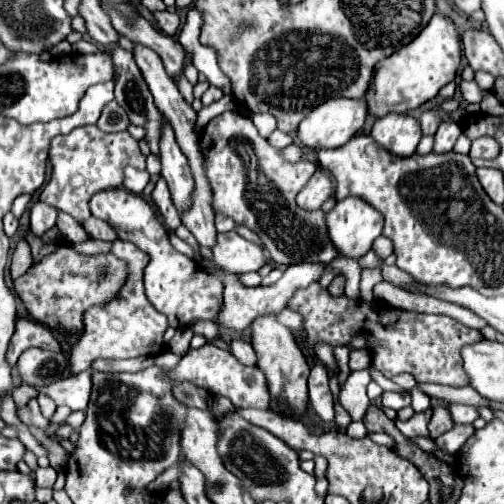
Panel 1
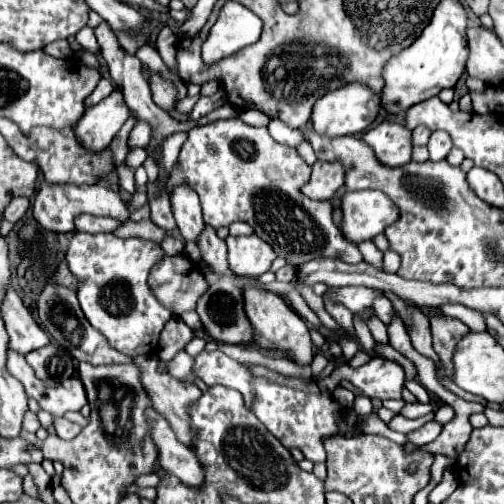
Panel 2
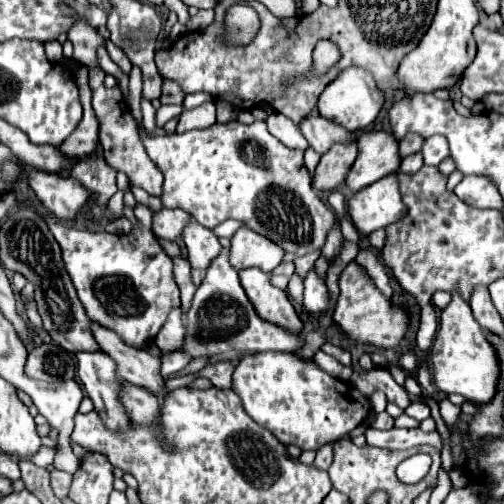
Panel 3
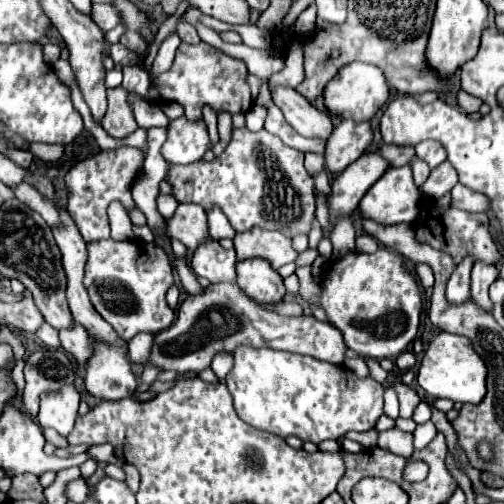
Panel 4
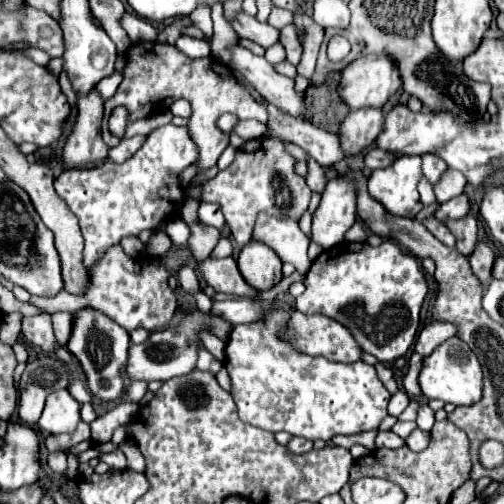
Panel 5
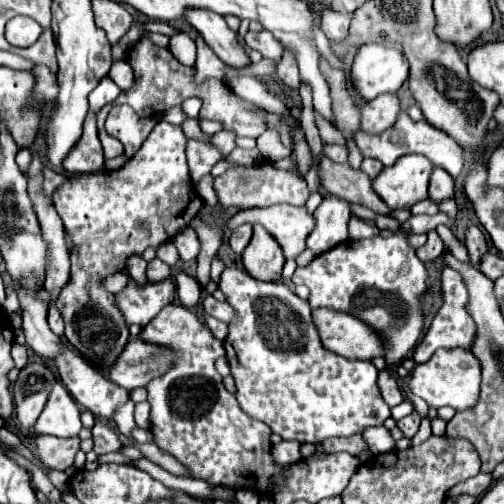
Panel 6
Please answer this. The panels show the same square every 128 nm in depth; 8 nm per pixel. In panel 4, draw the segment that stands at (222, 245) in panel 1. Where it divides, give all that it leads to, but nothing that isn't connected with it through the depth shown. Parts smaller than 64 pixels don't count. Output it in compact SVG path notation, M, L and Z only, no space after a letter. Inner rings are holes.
M252 228L234 236L234 250L238 260L244 258L268 258L272 268L296 262L298 252L292 246L292 238L278 230Z

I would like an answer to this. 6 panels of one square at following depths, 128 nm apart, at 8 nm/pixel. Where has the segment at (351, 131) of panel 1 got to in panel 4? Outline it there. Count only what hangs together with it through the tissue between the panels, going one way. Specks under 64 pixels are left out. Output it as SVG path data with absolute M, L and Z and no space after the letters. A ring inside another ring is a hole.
M350 62L338 70L338 74L324 88L324 104L332 116L352 118L352 120L370 120L388 100L390 86L384 72L368 62Z

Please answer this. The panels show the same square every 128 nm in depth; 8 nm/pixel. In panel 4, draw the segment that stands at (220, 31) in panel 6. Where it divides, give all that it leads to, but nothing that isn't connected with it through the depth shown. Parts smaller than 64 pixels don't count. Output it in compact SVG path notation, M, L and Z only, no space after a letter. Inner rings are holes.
M274 86L272 88L272 100L282 110L284 118L296 132L304 136L324 136L328 138L334 124L332 118L318 108L314 108L302 94L298 94L294 88L286 86Z

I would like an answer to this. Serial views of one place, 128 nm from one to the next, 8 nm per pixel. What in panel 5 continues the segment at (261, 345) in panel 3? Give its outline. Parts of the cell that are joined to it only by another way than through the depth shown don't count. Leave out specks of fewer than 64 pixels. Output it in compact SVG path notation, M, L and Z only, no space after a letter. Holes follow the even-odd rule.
M200 310L190 312L188 316L182 318L182 322L178 324L178 328L166 328L166 330L154 330L150 332L148 340L142 344L132 344L130 352L128 352L128 362L124 366L124 376L132 382L136 380L144 380L144 382L152 382L152 380L170 380L172 376L182 376L184 372L192 372L192 368L196 368L196 358L198 358L198 338L200 338L200 326L208 322L212 332L216 336L220 336L222 340L226 340L232 332L232 326L222 320L220 316L214 316L212 312L206 316ZM294 312L284 338L290 340L298 350L302 350L306 354L324 356L324 358L334 360L334 362L358 362L362 358L360 344L354 340L352 332L346 326L342 326L338 320L332 320L332 318L324 316L324 314Z

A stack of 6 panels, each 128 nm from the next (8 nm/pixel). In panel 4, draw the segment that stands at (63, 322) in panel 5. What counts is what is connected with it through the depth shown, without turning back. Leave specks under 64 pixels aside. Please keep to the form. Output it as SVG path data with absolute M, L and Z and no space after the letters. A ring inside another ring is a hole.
M74 322L72 328L60 328L60 342L62 342L62 348L74 354L74 358L80 364L86 362L86 358L90 356L92 346L88 344L88 332L80 322Z

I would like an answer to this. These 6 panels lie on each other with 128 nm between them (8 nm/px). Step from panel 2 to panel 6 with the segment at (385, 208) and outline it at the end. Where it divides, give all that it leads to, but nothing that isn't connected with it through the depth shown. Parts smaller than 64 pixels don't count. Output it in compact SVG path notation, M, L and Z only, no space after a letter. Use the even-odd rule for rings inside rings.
M402 156L394 166L382 168L380 176L372 180L374 192L386 202L390 210L410 208L428 198L428 184L434 166L424 156Z

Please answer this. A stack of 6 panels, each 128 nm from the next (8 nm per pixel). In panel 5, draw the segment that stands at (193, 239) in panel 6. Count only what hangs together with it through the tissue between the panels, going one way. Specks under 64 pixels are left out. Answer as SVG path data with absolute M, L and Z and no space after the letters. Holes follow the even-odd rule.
M176 218L166 224L166 234L174 240L176 246L186 246L188 238L190 238L190 228L182 218Z

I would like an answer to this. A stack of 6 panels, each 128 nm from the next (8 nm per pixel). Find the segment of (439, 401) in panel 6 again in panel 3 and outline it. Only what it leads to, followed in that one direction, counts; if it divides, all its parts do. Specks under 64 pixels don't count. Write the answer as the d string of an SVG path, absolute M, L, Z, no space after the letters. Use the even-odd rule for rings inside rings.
M452 290L450 304L442 310L440 318L440 330L434 338L434 344L430 348L430 368L432 368L432 382L434 386L444 394L460 394L466 400L486 404L492 400L496 392L496 354L492 352L492 346L484 338L484 330L474 320L470 304L460 296L458 290Z

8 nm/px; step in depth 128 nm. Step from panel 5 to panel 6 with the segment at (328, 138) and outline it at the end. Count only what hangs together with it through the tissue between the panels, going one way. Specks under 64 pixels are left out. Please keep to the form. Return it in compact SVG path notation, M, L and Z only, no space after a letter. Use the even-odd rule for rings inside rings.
M326 144L326 146L324 146L324 154L326 154L330 160L334 160L334 162L340 162L340 164L348 162L348 150L346 150L344 146Z

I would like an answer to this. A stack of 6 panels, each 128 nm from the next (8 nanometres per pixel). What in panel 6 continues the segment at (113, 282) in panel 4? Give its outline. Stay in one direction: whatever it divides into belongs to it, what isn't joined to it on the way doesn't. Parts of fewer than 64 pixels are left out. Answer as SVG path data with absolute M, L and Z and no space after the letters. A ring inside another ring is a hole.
M164 280L158 284L146 284L146 288L136 288L130 282L120 294L116 294L118 308L122 308L126 324L146 326L164 306L174 300L174 282Z

